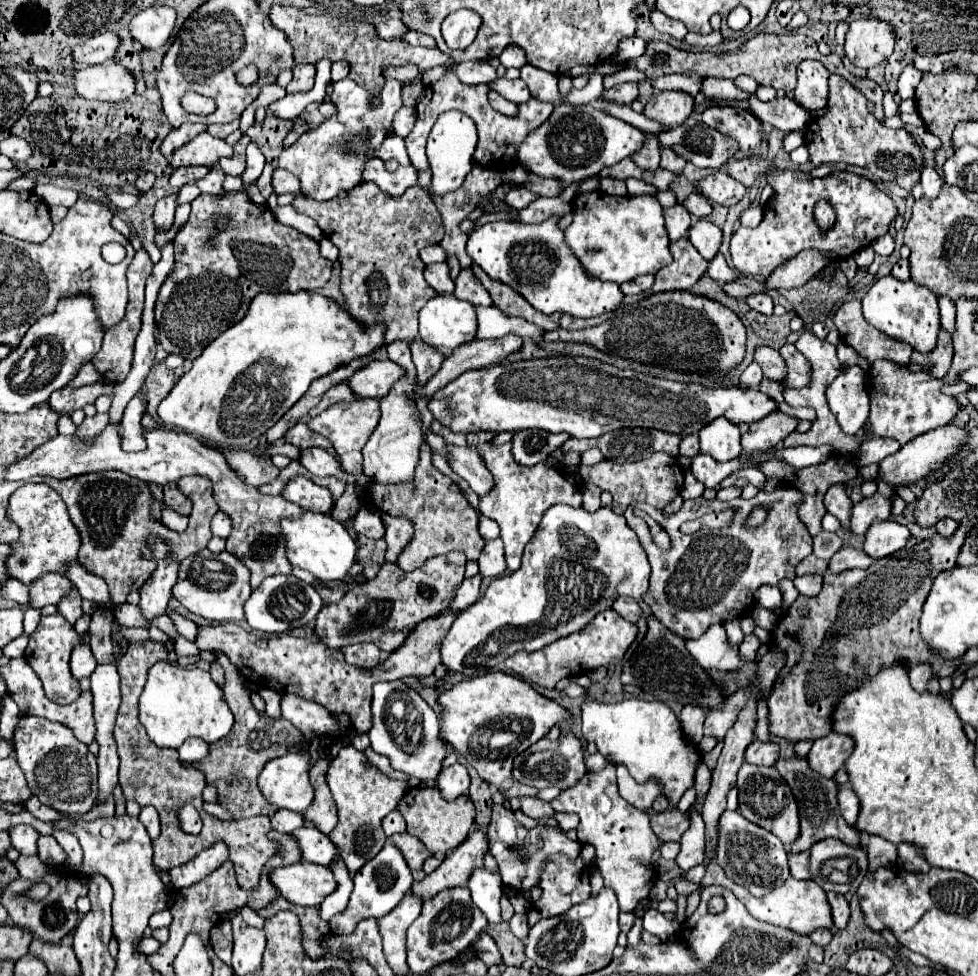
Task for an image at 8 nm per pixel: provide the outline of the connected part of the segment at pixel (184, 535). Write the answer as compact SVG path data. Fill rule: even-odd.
M185 476L177 482L177 488L193 502L191 514L189 514L189 526L181 534L173 532L165 526L163 536L169 538L175 552L179 552L179 554L183 554L183 558L187 558L187 556L193 556L199 550L207 548L207 542L213 538L211 520L219 512L219 508L213 500L209 478Z

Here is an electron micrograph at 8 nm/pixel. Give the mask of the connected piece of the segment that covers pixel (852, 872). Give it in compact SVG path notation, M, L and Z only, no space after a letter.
M825 838L811 846L809 870L813 882L825 892L855 892L867 872L865 850L843 844L837 838Z

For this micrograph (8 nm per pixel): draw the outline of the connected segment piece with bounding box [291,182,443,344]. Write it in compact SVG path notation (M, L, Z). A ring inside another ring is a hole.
M363 182L355 186L355 190L349 190L347 194L325 202L315 202L313 198L299 194L291 206L297 212L313 218L323 234L339 248L341 294L345 296L345 308L351 318L361 326L385 324L385 344L393 340L411 342L417 336L417 310L435 296L435 290L431 290L431 286L427 286L423 278L425 264L419 258L419 250L429 244L439 244L443 238L441 216L431 196L421 186L411 186L401 196L389 196L377 184Z

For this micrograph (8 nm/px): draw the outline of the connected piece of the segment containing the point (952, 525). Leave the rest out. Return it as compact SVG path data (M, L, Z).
M943 518L939 524L937 524L937 532L941 534L941 536L945 536L945 538L949 538L955 530L957 530L957 522L953 520L953 518Z

